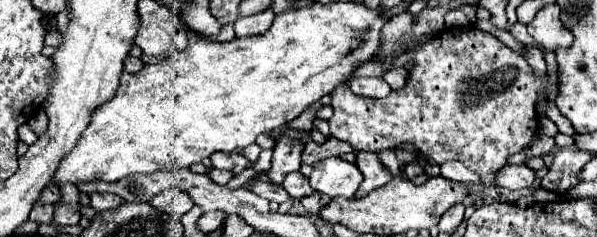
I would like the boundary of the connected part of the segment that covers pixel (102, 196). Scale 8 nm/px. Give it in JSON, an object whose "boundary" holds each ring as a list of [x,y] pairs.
{"boundary":[[[91,193],[91,195],[89,195],[89,199],[91,199],[91,207],[93,207],[95,211],[117,209],[117,207],[123,203],[123,199],[121,199],[121,197],[111,195],[111,193]]]}

